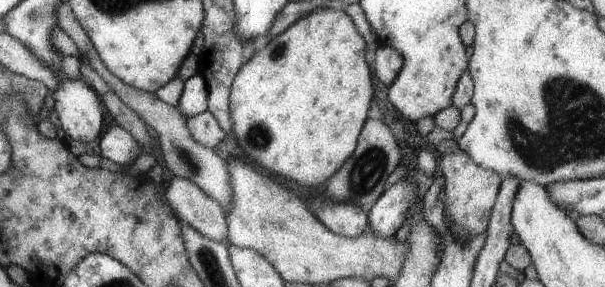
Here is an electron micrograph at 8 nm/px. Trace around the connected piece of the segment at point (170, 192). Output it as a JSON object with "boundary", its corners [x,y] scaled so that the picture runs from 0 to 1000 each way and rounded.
{"boundary":[[[288,613],[271,679],[296,767],[379,861],[377,770],[367,721],[322,634]]]}

